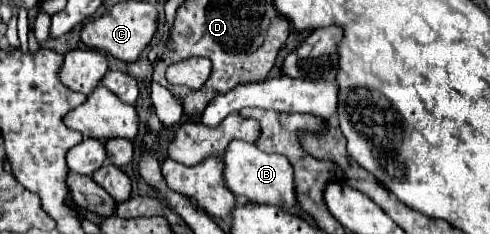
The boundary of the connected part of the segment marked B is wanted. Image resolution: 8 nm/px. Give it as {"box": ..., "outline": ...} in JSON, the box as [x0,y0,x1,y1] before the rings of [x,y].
{"box":[224,140,296,210],"outline":[[[232,140],[224,150],[224,182],[232,194],[244,196],[256,204],[272,204],[284,210],[296,204],[292,192],[292,166],[280,154],[266,154],[256,148],[256,144],[244,140]]]}

